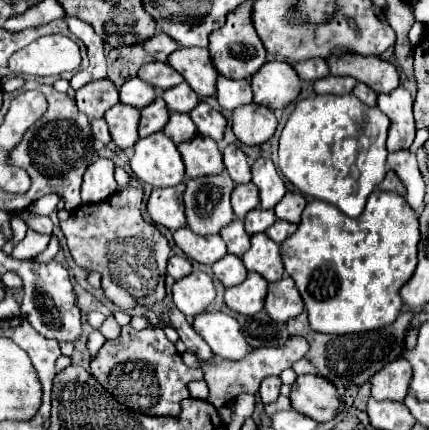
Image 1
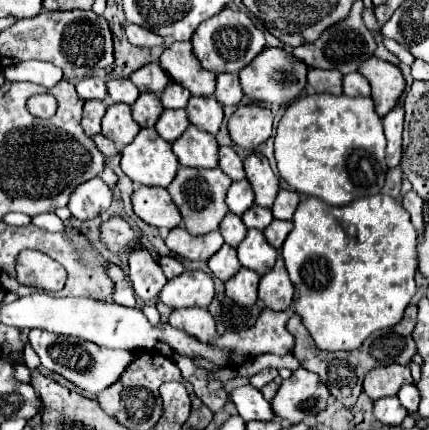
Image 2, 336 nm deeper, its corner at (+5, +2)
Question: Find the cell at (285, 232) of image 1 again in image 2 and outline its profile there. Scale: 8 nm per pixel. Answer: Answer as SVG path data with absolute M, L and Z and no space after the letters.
M273 220L273 222L271 222L271 224L269 224L265 230L263 230L263 234L265 234L267 242L269 242L273 248L281 250L281 246L283 246L283 242L285 242L287 234L291 232L291 228L293 228L293 224L291 224L291 222Z

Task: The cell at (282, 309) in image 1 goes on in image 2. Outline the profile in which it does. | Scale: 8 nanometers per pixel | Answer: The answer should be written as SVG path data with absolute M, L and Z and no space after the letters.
M281 256L277 258L271 272L261 276L259 298L271 310L283 310L283 308L293 304L293 284L291 284L291 280L287 276L287 270L283 266Z

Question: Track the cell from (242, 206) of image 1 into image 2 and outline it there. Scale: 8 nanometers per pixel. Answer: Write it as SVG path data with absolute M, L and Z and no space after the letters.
M249 180L233 182L229 186L229 190L227 190L227 206L237 216L241 216L245 210L249 210L253 206L253 192L251 192Z

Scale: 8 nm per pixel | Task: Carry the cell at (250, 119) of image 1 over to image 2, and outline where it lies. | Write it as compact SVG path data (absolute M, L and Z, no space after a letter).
M261 104L239 106L229 118L231 140L247 150L263 144L273 132L273 114Z

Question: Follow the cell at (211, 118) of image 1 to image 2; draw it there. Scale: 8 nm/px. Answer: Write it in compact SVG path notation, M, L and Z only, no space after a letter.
M191 96L187 106L189 122L197 126L199 130L205 130L209 134L217 134L219 126L223 122L223 106L215 100L215 96Z

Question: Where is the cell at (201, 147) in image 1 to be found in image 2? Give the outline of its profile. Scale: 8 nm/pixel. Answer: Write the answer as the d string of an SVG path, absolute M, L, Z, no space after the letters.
M189 126L179 140L173 142L173 152L181 166L195 168L217 168L217 140L209 132Z

